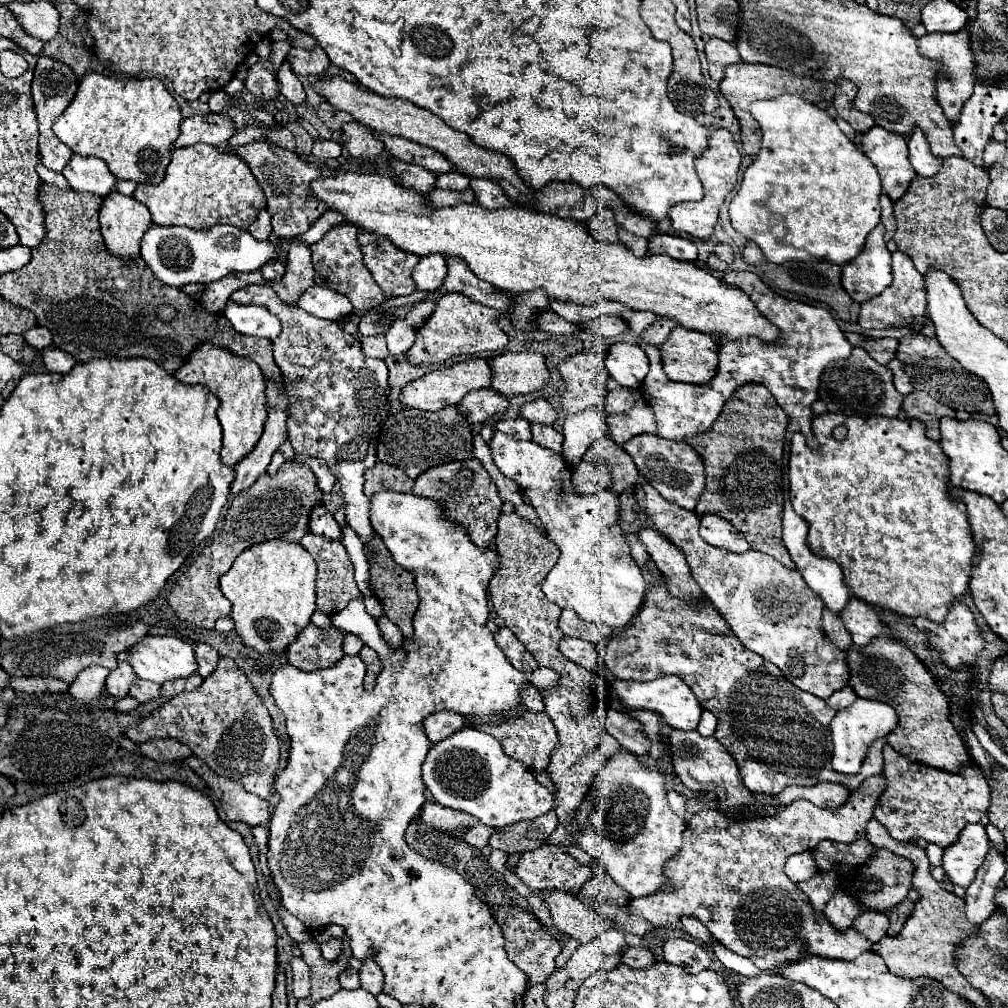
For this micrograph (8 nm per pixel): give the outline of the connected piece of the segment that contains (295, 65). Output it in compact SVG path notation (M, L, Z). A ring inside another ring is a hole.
M292 48L288 52L288 60L292 64L292 70L302 76L320 76L330 66L330 58L324 54L322 48L314 48L314 50Z

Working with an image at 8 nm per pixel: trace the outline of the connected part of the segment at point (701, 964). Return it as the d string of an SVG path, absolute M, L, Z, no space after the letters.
M670 938L662 948L664 960L670 964L692 968L692 974L698 974L710 968L710 954L706 954L706 946L690 938Z

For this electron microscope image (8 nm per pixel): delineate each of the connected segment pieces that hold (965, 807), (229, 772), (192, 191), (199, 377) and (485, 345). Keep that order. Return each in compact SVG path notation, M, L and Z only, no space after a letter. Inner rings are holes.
M886 744L882 776L886 788L876 802L874 818L900 842L924 838L926 842L946 848L958 840L958 834L966 824L980 822L990 806L990 786L982 770L974 764L962 766L958 774L950 774L938 768L914 764Z
M222 656L218 668L204 678L200 688L172 696L170 702L162 704L152 716L130 726L126 736L134 744L154 738L174 738L186 744L194 756L202 758L216 774L236 780L248 792L270 800L280 764L280 742L274 734L268 710L232 658Z
M210 144L174 148L164 180L158 186L138 184L132 196L150 210L154 224L160 226L208 228L232 224L248 230L260 210L266 208L266 198L246 162Z
M204 344L192 352L186 364L174 374L180 382L194 386L202 384L208 386L212 394L218 396L218 420L224 430L224 444L222 444L222 464L236 466L240 458L246 458L252 452L252 446L260 440L262 426L266 420L266 396L264 396L264 376L256 362L248 358L238 358L228 354L224 348L216 348L212 344Z
M448 292L436 300L436 310L426 320L426 324L416 330L416 340L404 356L410 366L430 366L462 354L502 350L508 344L508 336L498 328L498 316L498 310L474 304L464 294Z

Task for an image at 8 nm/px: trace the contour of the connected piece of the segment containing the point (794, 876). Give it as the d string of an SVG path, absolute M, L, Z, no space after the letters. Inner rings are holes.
M800 852L800 854L794 854L786 860L784 870L792 882L802 882L802 880L808 880L814 876L816 862L810 852Z

